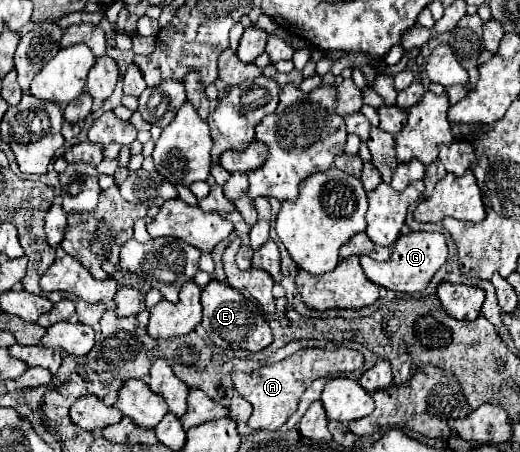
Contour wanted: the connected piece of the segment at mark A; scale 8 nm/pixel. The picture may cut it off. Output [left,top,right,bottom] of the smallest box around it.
[231,347,363,431]

